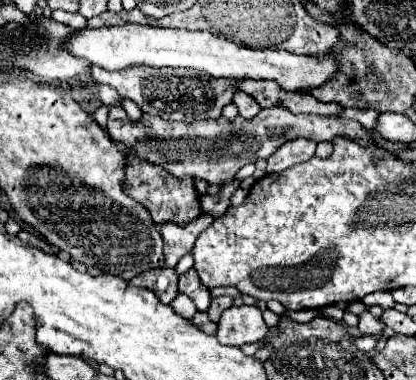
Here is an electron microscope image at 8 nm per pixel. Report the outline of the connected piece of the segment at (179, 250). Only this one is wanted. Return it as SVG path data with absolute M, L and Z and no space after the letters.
M199 215L187 225L177 225L177 223L163 223L161 225L161 235L165 241L165 267L175 267L179 259L189 253L197 241L197 235L205 231L215 219L211 215Z

